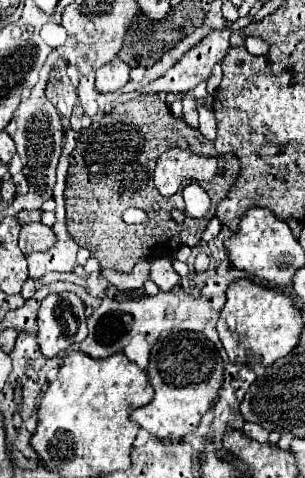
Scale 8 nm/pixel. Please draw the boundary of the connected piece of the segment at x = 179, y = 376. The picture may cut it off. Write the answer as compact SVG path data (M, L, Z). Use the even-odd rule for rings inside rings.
M176 331L158 339L150 353L146 375L154 387L154 399L130 413L130 419L158 439L180 439L198 427L202 415L212 409L222 385L222 359L204 333Z

